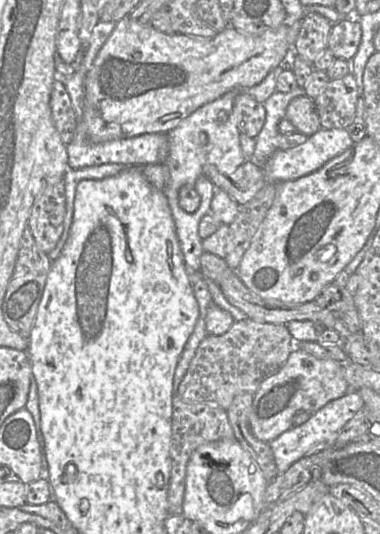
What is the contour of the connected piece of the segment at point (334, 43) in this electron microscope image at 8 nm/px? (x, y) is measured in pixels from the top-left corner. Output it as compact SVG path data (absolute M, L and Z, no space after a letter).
M350 17L333 23L328 39L328 48L335 58L350 62L358 50L361 33L358 18Z

